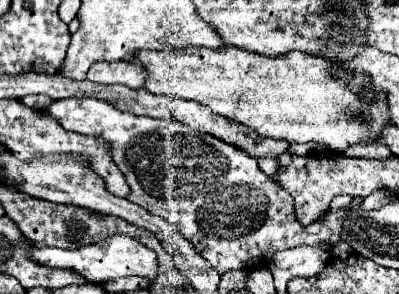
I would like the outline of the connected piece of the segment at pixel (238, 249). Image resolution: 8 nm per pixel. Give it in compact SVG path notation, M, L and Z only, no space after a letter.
M93 98L53 100L51 104L45 106L43 112L53 116L69 132L103 140L111 150L113 162L117 164L117 168L127 178L127 184L131 186L127 198L147 208L149 212L165 218L173 228L177 228L177 232L181 232L197 248L197 252L203 258L207 258L213 264L213 268L219 274L231 268L247 270L251 266L255 268L255 264L269 264L273 254L279 250L295 248L301 244L307 246L323 242L337 244L341 240L339 218L331 220L333 216L327 214L315 224L301 226L295 216L291 196L283 188L279 188L267 174L261 172L257 160L215 136L207 136L205 132L195 132L185 124L179 124L177 120L157 120L157 118L143 118L119 112L111 104Z

